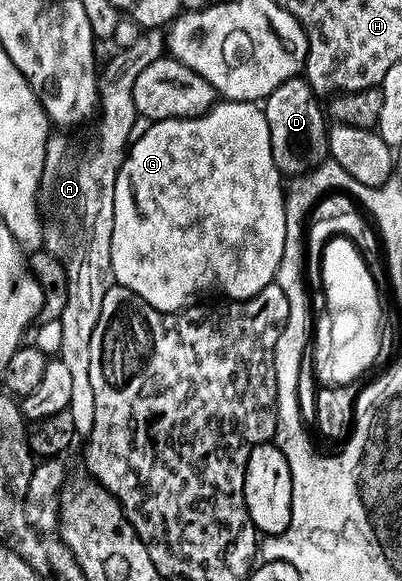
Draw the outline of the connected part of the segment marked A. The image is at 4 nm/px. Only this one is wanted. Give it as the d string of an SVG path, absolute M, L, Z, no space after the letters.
M148 29L129 45L125 51L120 51L108 64L101 66L98 71L100 85L100 102L96 136L85 145L84 151L79 151L74 144L68 143L67 134L52 133L48 136L42 181L36 194L36 203L40 206L40 220L44 226L43 250L48 251L66 269L68 296L66 309L62 309L62 345L58 358L70 372L71 392L68 412L74 417L74 429L77 436L86 437L94 425L94 389L90 385L90 337L94 333L94 325L98 325L98 313L102 313L102 297L106 297L106 289L114 286L112 266L110 265L110 237L114 233L114 181L118 181L118 169L130 146L134 130L132 126L138 123L134 109L134 81L138 73L150 65L150 61L158 61L166 51L166 35L160 29Z

